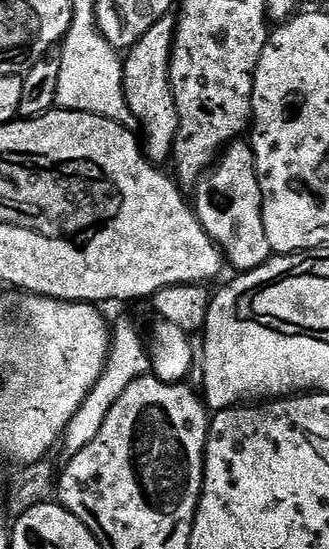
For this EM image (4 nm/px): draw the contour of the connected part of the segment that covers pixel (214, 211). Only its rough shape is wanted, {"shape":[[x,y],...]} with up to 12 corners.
{"shape":[[251,142],[229,143],[194,190],[237,272],[273,258]]}

